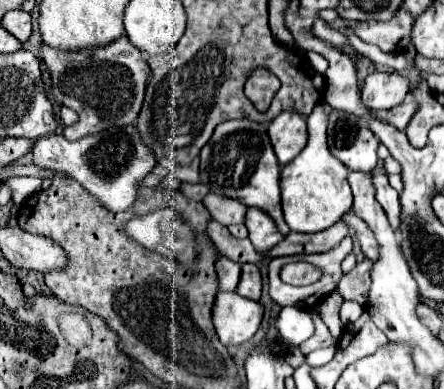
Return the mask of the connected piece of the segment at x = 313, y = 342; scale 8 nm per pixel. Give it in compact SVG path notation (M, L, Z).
M313 309L311 311L311 317L313 317L313 323L315 323L315 333L299 347L305 355L307 353L311 353L313 349L321 349L321 347L331 347L335 341L333 341L333 337L329 335L329 329L327 329L327 325L323 323L323 319L321 319L321 315L317 313L317 309Z

